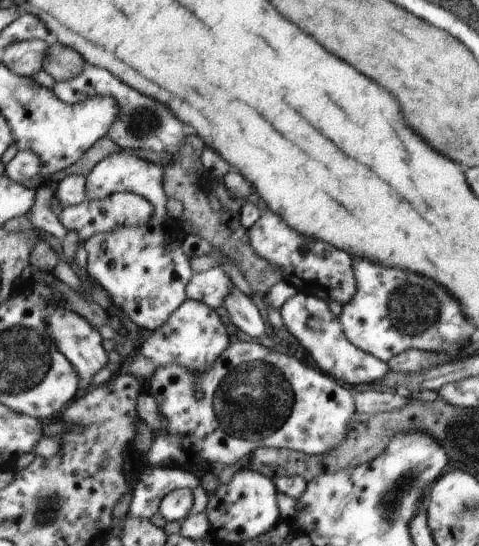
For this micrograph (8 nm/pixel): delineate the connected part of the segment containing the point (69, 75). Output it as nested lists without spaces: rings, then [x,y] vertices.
[[[53,39],[44,63],[44,70],[55,77],[57,82],[67,81],[83,73],[85,63],[87,61],[75,49],[69,49]]]

